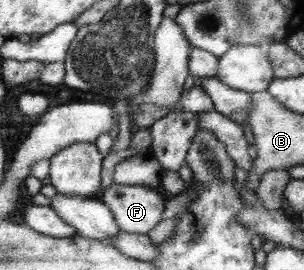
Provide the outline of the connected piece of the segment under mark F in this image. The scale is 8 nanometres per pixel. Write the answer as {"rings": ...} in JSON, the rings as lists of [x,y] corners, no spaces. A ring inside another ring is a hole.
{"rings":[[[111,184],[97,200],[109,208],[119,231],[133,235],[146,235],[159,224],[165,208],[163,198],[155,190],[141,186]]]}

